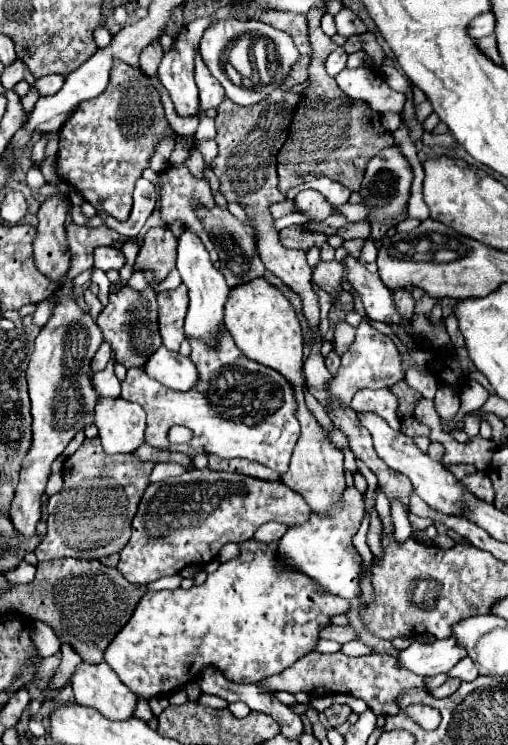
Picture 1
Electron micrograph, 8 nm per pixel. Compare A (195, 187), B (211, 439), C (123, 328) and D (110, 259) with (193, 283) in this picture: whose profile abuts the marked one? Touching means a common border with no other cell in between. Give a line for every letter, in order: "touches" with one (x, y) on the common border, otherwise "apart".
A: touches (202, 243)
B: touches (205, 344)
C: apart
D: apart

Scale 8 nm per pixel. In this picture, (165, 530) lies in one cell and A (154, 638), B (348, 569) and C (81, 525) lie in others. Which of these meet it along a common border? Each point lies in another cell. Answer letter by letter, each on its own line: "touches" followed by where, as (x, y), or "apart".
A: touches (246, 540)
B: touches (303, 522)
C: touches (132, 518)

